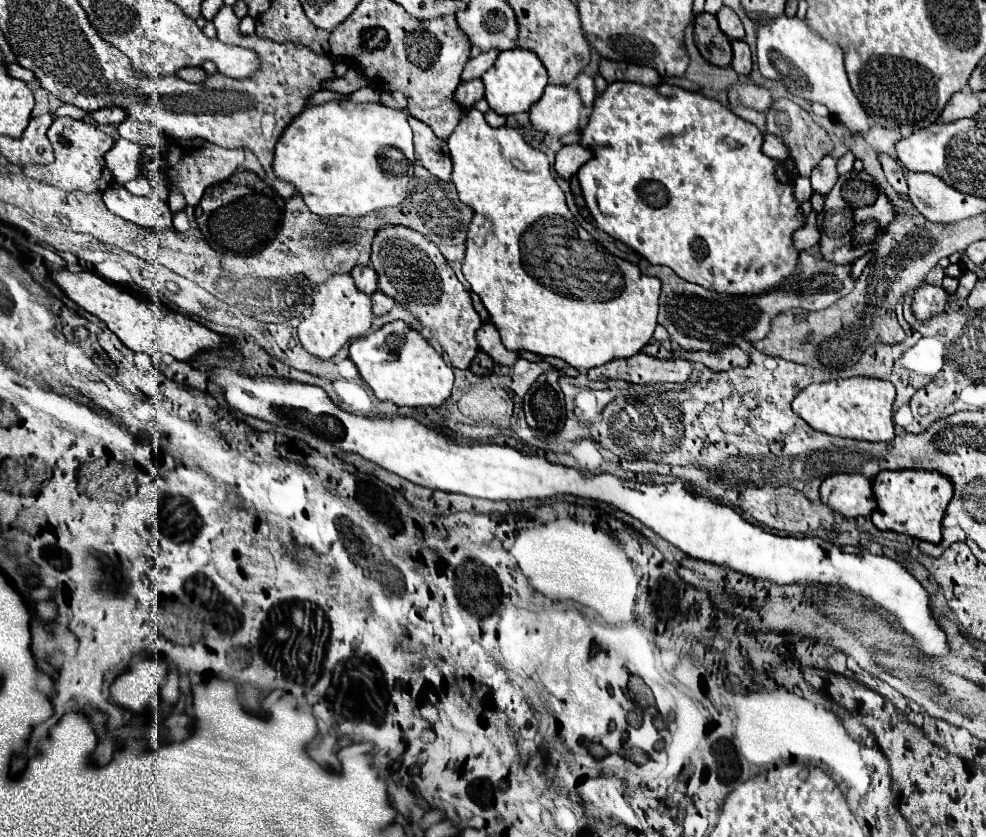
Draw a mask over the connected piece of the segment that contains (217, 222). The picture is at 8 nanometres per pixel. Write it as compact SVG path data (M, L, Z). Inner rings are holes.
M236 172L236 182L230 178L206 190L204 198L196 206L196 222L214 250L234 256L254 254L276 236L276 226L280 228L284 214L284 204L280 204L280 200L282 198L278 198L278 194L254 172Z

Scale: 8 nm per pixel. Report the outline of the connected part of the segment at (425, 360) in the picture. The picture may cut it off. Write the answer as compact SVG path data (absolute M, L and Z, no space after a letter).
M402 320L384 324L380 330L354 340L350 344L350 358L374 396L398 406L440 406L450 396L454 384L452 368L446 366L442 356L418 330Z

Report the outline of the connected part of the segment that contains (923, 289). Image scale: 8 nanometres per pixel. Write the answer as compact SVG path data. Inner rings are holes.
M925 283L916 291L913 298L912 308L914 308L916 318L926 320L934 314L944 312L948 296L949 294L943 287Z

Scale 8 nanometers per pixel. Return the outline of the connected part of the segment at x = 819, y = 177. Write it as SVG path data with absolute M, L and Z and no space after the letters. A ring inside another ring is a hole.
M824 156L822 162L812 170L810 180L812 180L812 188L814 188L814 192L826 196L826 194L832 190L832 186L836 184L836 180L838 180L836 160L834 160L832 156Z

